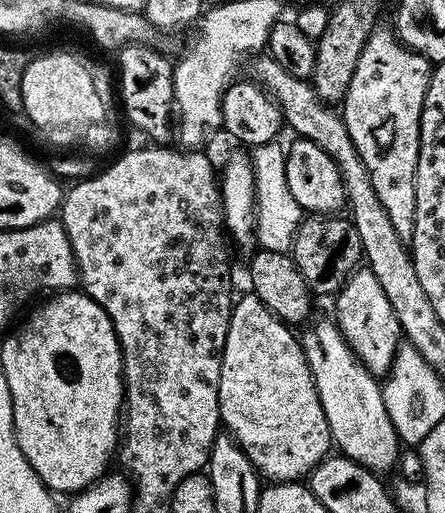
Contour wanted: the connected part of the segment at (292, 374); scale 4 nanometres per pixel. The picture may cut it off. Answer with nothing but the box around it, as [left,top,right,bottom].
[218,294,333,481]

